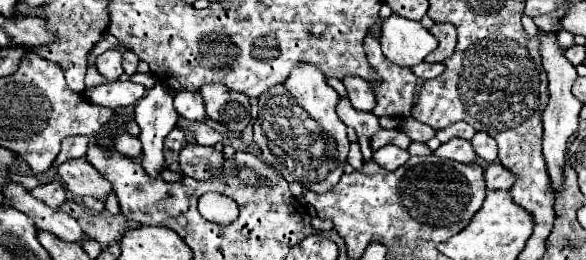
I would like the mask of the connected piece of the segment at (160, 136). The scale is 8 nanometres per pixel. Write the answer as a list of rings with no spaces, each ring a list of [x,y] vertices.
[[[156,81],[156,85],[138,101],[134,119],[142,129],[140,143],[144,151],[144,169],[152,177],[160,177],[164,169],[162,143],[178,121],[178,113],[172,105],[172,89],[168,89],[162,81]]]

